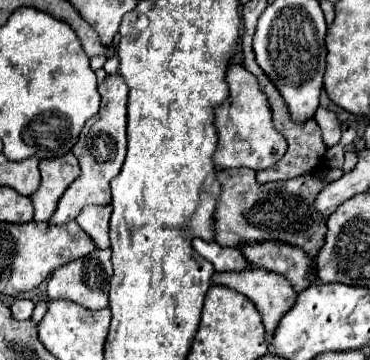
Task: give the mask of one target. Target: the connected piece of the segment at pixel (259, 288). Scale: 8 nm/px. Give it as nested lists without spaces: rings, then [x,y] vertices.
[[[266,269],[240,271],[238,275],[214,273],[212,281],[216,285],[232,287],[234,291],[246,295],[260,311],[268,335],[274,331],[276,323],[294,305],[294,299],[296,299],[296,291],[288,283],[288,279],[278,273],[270,273]]]

